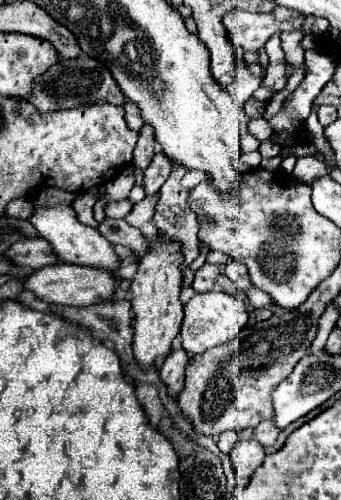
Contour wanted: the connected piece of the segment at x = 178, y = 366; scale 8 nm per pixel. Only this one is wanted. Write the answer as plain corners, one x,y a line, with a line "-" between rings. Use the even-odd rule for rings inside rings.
180,348
180,350
172,350
160,368
160,380
168,388
168,396
172,398
178,398
184,388
186,364
188,364
188,356

